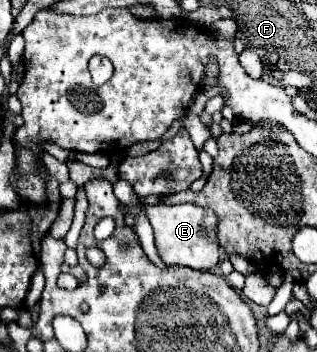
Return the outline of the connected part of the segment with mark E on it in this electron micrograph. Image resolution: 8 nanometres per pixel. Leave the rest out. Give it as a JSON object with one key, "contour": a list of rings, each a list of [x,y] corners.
{"contour":[[[191,203],[183,205],[151,205],[145,207],[155,233],[155,245],[159,257],[167,265],[183,265],[199,271],[209,271],[219,263],[219,243],[217,243],[217,217],[209,209],[201,209]]]}

